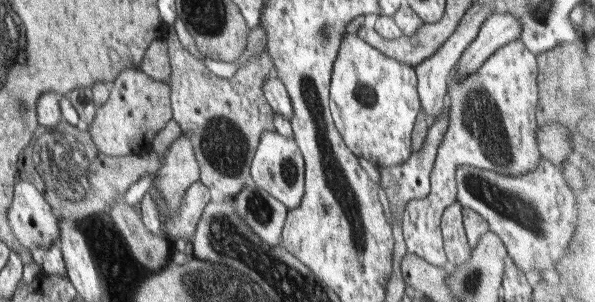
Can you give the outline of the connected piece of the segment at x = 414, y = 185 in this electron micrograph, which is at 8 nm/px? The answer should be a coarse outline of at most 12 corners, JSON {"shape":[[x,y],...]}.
{"shape":[[450,104],[405,163],[371,169],[401,224],[406,204],[426,198]]}

